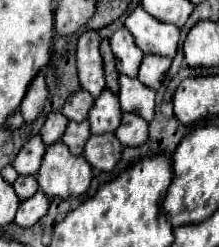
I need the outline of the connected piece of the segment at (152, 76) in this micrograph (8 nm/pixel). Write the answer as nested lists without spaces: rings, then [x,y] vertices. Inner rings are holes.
[[[144,56],[142,66],[140,66],[136,78],[138,78],[144,86],[148,86],[148,88],[152,88],[152,90],[158,90],[160,82],[162,82],[162,76],[164,76],[164,72],[170,68],[170,64],[172,64],[170,58]]]

